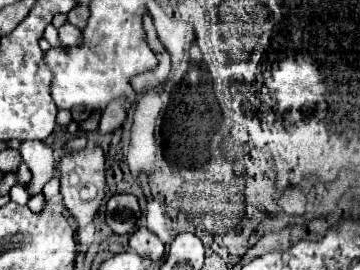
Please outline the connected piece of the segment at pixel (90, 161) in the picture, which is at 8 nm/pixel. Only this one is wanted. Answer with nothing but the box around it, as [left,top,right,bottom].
[59,148,105,228]

